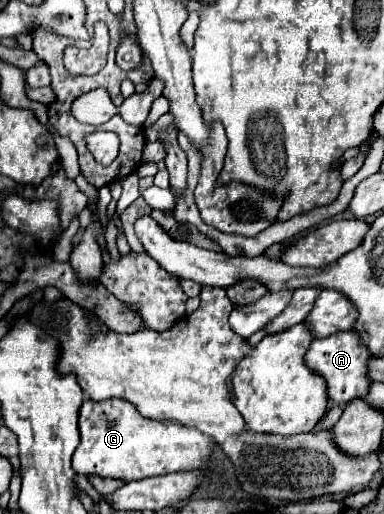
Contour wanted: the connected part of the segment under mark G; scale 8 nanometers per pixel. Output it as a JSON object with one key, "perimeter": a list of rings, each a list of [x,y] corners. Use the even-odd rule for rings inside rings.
{"perimeter":[[[119,398],[105,402],[85,400],[79,414],[79,430],[83,436],[73,456],[73,470],[85,476],[121,478],[125,482],[195,470],[203,466],[215,448],[213,440],[197,428],[189,428],[173,420],[161,422],[145,418],[133,410],[133,404]]]}

